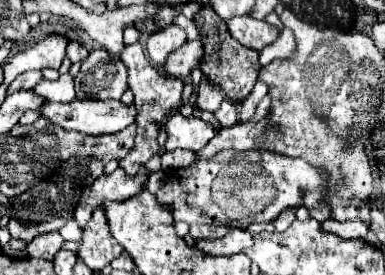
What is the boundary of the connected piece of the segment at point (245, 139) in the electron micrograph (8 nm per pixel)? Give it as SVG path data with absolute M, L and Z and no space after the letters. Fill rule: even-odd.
M262 120L260 124L236 124L230 128L222 128L202 150L196 152L196 160L208 160L212 156L216 156L222 150L254 150L254 138L258 138L260 142L264 142L264 134L266 134L266 124L268 120Z

